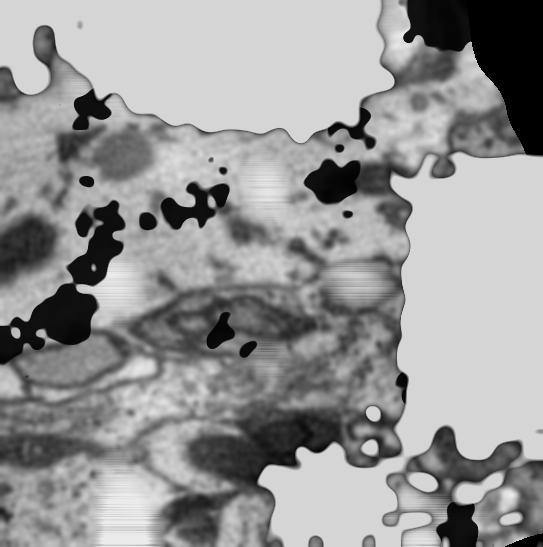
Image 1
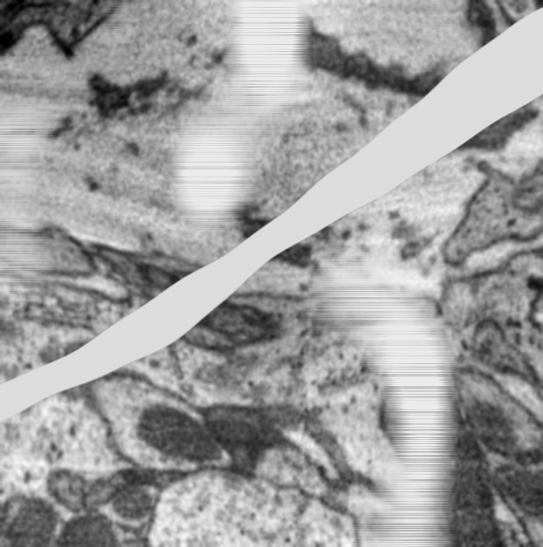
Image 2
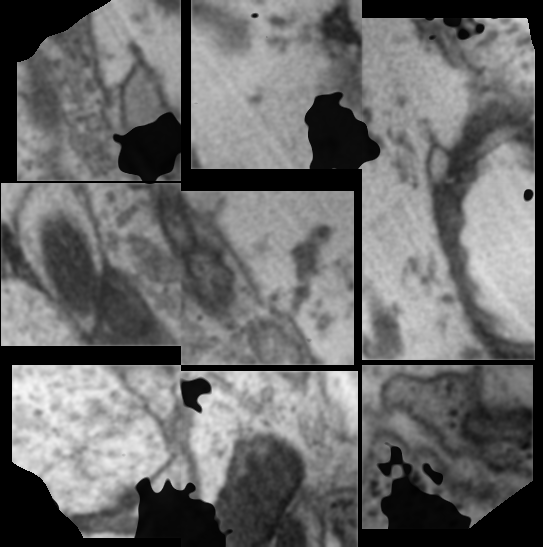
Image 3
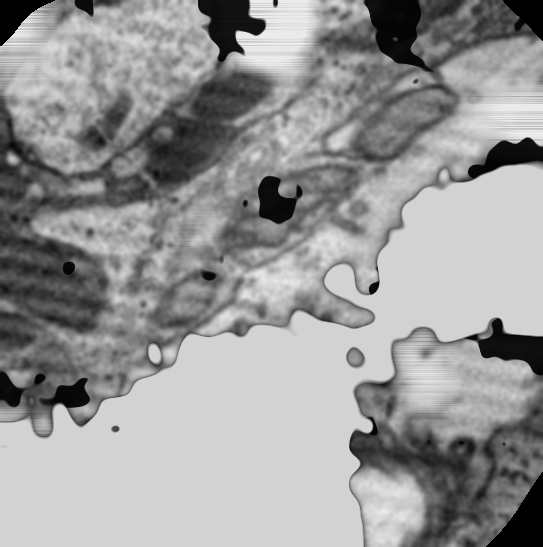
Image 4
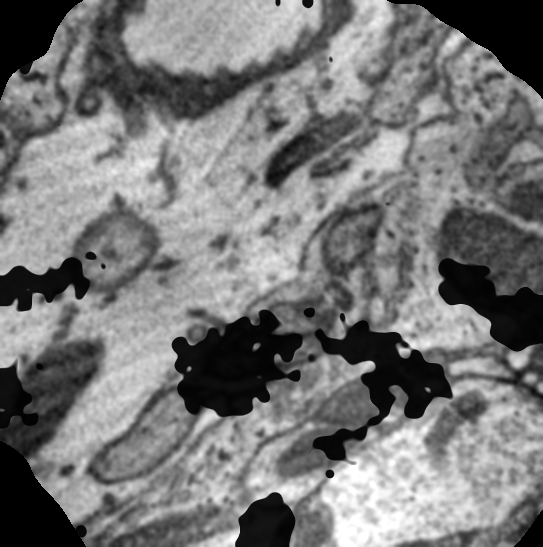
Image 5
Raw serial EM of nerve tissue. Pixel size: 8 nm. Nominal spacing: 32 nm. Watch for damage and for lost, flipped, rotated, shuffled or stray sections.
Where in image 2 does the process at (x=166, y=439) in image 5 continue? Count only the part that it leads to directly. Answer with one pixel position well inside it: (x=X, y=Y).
(x=55, y=253)

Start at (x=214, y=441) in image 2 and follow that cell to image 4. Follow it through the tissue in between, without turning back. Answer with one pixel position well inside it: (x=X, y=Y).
(x=255, y=79)

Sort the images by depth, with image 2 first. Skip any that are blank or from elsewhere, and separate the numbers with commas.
2, 3, 1, 4, 5

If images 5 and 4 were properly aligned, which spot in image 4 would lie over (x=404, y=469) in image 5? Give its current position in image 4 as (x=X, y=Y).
(x=150, y=70)

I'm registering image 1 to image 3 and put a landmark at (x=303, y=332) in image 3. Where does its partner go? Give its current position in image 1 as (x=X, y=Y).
(x=345, y=259)

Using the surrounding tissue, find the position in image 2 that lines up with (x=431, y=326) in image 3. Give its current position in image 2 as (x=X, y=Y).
(x=424, y=188)

